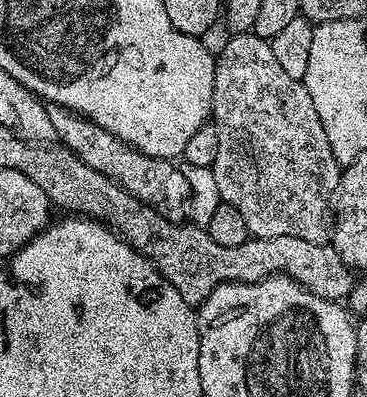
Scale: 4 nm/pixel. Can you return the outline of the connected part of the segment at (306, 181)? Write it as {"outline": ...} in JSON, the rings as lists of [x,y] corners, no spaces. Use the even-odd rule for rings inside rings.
{"outline":[[[253,31],[236,33],[228,36],[223,50],[215,57],[215,78],[213,79],[213,99],[211,100],[211,117],[217,135],[217,159],[212,163],[213,179],[217,183],[220,202],[224,205],[237,207],[241,215],[245,215],[245,227],[249,227],[251,237],[273,239],[277,235],[293,235],[296,239],[309,239],[309,243],[324,244],[333,233],[333,198],[339,187],[341,166],[333,159],[333,147],[329,147],[329,139],[325,136],[325,127],[321,127],[321,119],[317,119],[317,107],[313,107],[313,99],[309,99],[309,91],[302,81],[288,75],[281,63],[277,63],[277,55],[273,55],[273,47],[266,37],[259,37]]]}

